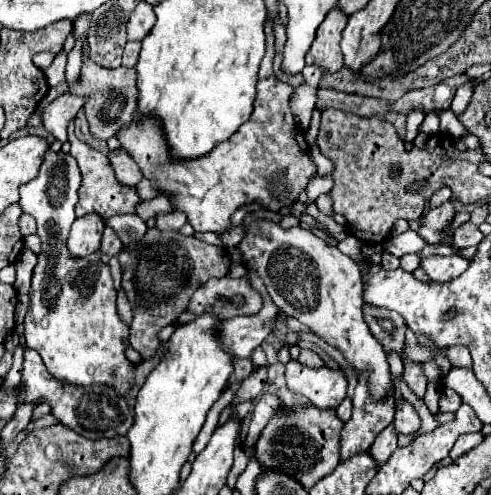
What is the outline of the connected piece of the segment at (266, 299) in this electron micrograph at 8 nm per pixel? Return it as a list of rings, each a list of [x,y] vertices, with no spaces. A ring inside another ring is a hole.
[[[249,271],[247,273],[253,287],[261,291],[261,299],[263,299],[263,309],[257,315],[249,315],[249,317],[233,317],[233,319],[225,319],[221,323],[221,335],[225,341],[225,347],[229,347],[229,351],[233,351],[237,357],[249,357],[251,351],[263,343],[263,339],[273,331],[273,321],[277,321],[279,309],[273,303],[273,299],[269,297],[267,289],[263,287],[263,281]]]

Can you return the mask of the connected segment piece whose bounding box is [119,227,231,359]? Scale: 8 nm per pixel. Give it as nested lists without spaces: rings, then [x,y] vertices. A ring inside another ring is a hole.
[[[151,227],[147,235],[119,253],[119,263],[123,267],[123,289],[127,291],[133,321],[131,321],[131,347],[141,353],[143,359],[151,359],[159,349],[157,331],[171,325],[179,313],[187,309],[193,291],[205,283],[205,279],[227,275],[231,257],[225,249],[209,245],[195,237],[185,237],[177,231],[155,231]]]

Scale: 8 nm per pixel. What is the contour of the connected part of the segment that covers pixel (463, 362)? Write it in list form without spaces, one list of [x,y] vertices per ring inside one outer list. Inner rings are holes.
[[[453,345],[447,349],[447,357],[453,367],[471,367],[471,355],[469,355],[467,347]]]

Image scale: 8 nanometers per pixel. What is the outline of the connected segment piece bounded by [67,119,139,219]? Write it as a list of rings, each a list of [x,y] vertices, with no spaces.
[[[74,120],[69,122],[67,132],[68,141],[71,143],[71,155],[77,159],[79,163],[79,169],[81,169],[81,175],[83,175],[83,183],[81,183],[81,191],[79,191],[79,203],[75,207],[75,213],[77,217],[81,215],[87,215],[87,213],[101,213],[105,219],[113,217],[113,215],[127,215],[127,213],[135,213],[135,207],[139,203],[139,195],[137,195],[137,189],[135,187],[127,187],[127,185],[121,185],[117,179],[115,179],[115,171],[109,163],[107,156],[103,155],[97,149],[85,145],[83,141],[79,141],[75,137],[74,133]]]

